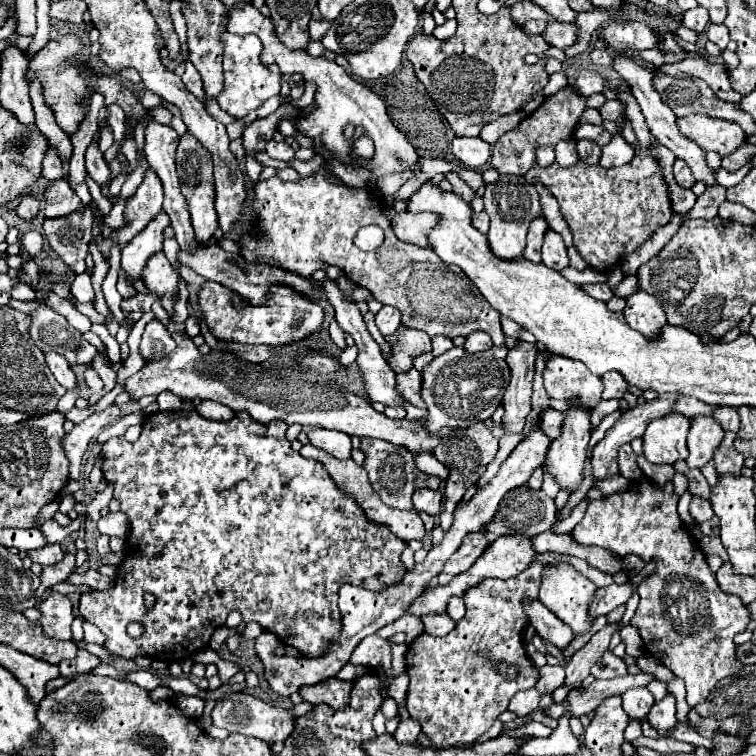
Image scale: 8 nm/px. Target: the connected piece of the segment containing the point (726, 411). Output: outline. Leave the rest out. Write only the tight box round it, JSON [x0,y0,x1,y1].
[713,406,739,432]

